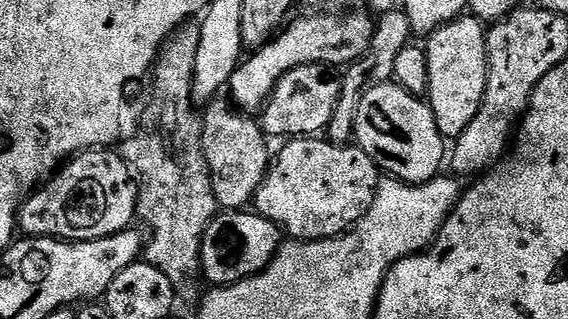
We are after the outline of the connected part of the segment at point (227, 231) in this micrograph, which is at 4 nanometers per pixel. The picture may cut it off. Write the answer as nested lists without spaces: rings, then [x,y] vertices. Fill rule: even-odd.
[[[222,211],[202,236],[202,275],[211,286],[221,287],[245,281],[257,273],[264,273],[284,244],[284,234],[276,223],[264,219],[256,211]]]

